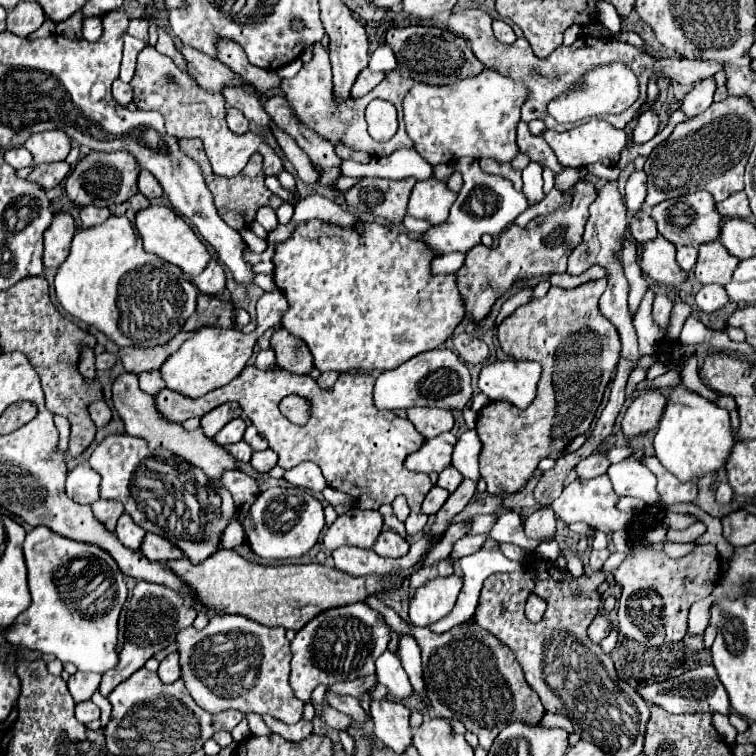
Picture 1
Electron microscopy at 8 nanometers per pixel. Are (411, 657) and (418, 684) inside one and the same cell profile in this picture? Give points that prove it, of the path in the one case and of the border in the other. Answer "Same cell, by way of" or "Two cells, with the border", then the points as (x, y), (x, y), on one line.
Same cell, by way of (413, 671)

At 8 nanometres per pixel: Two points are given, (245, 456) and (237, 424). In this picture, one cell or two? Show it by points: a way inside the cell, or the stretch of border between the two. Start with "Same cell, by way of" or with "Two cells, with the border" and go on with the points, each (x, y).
Two cells, with the border (226, 447), (230, 446), (231, 444), (235, 444), (235, 442), (240, 442), (241, 440), (243, 440)

